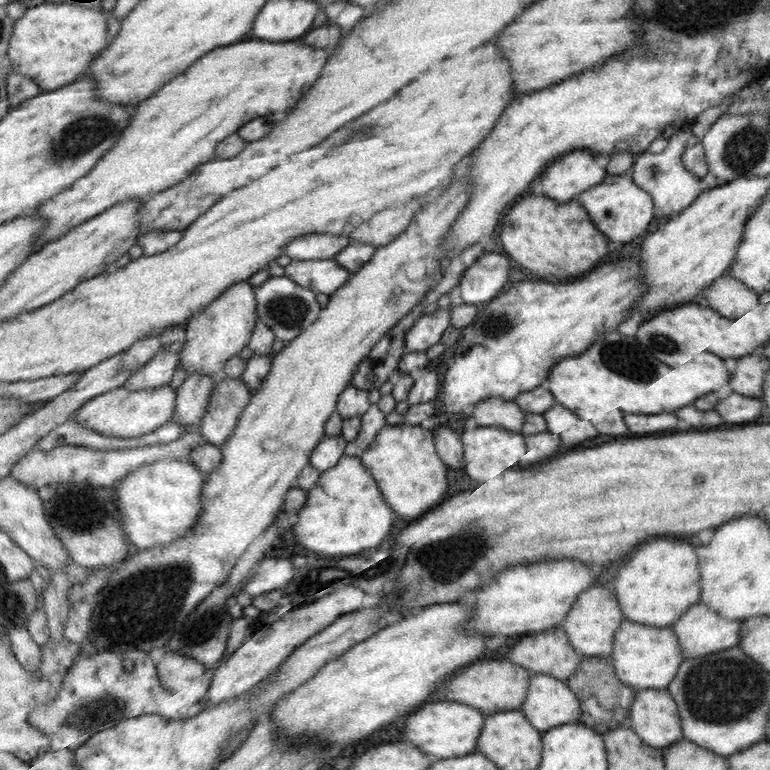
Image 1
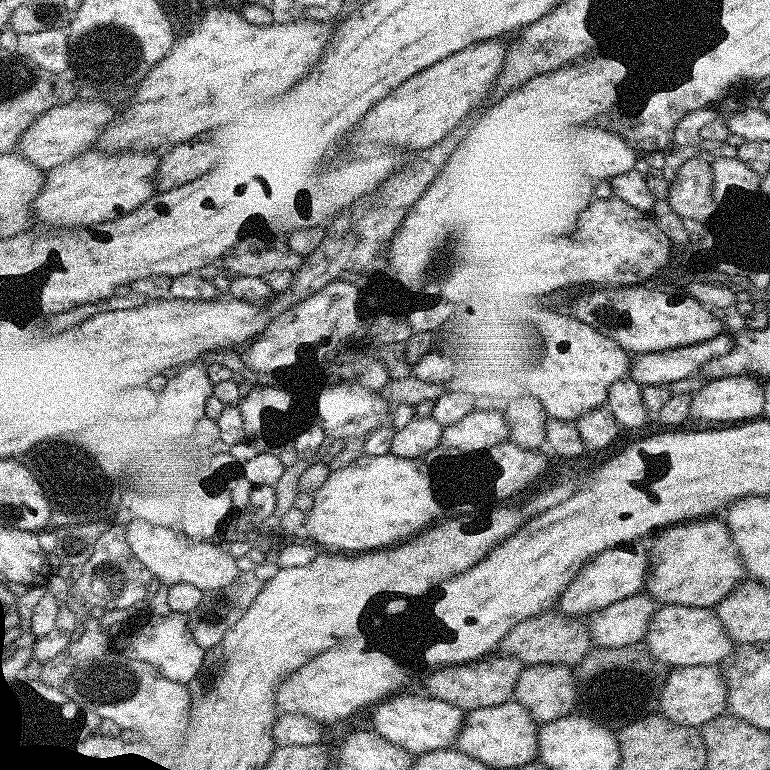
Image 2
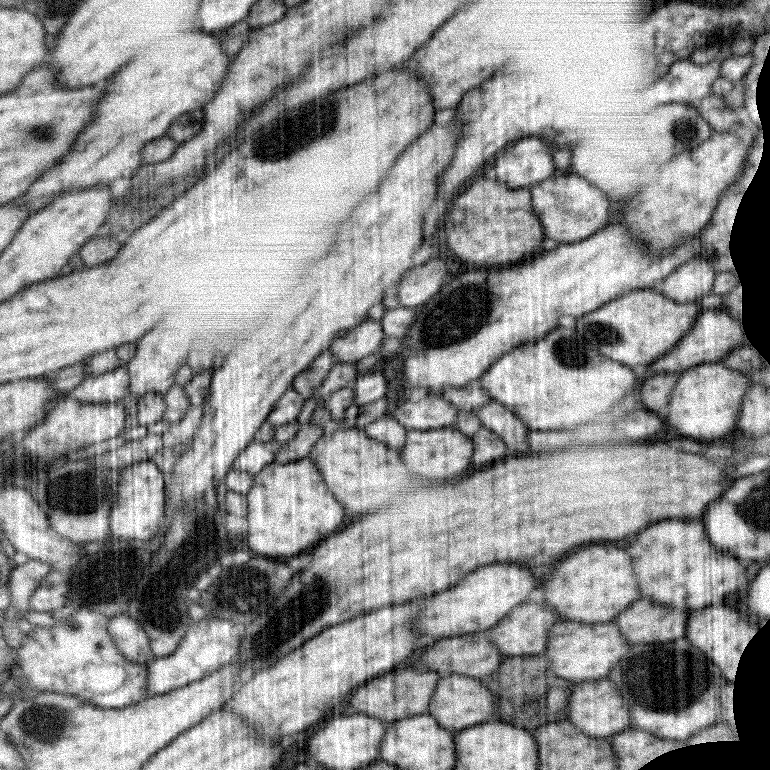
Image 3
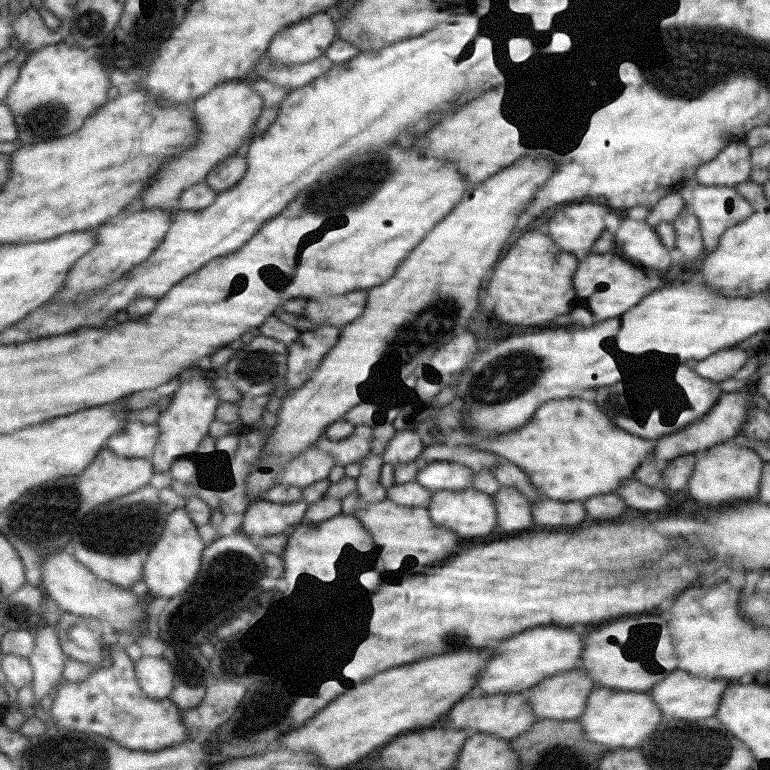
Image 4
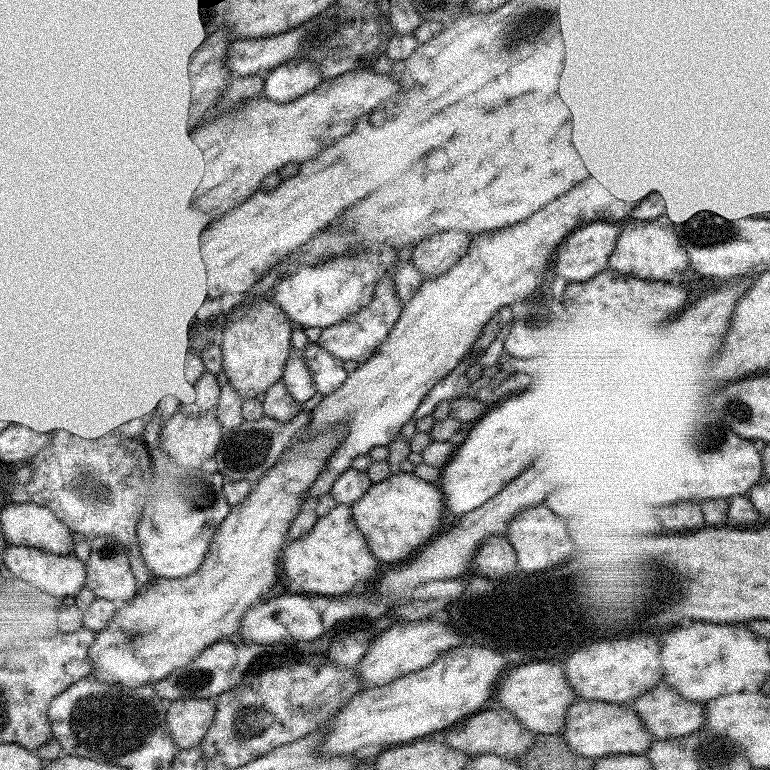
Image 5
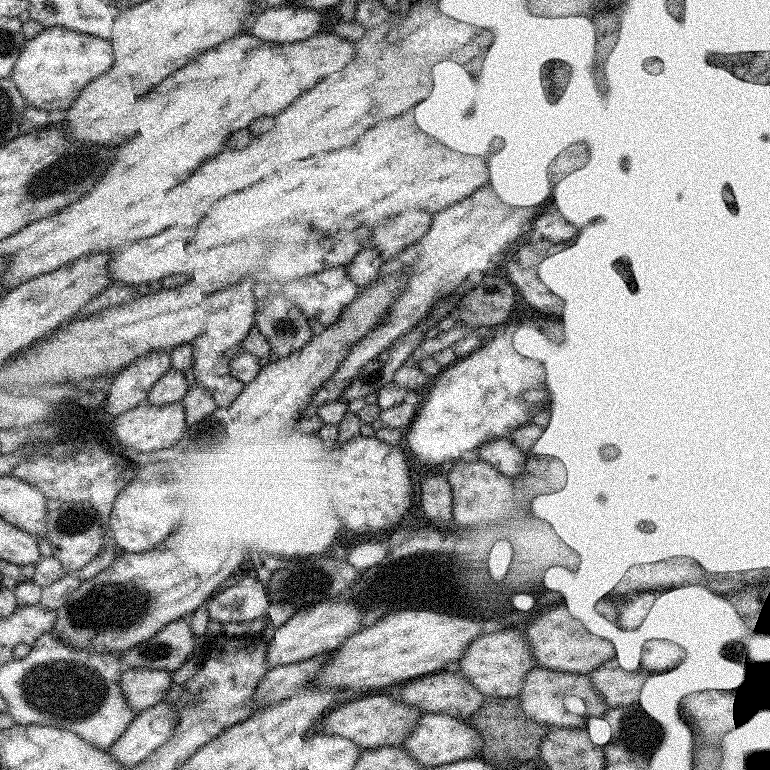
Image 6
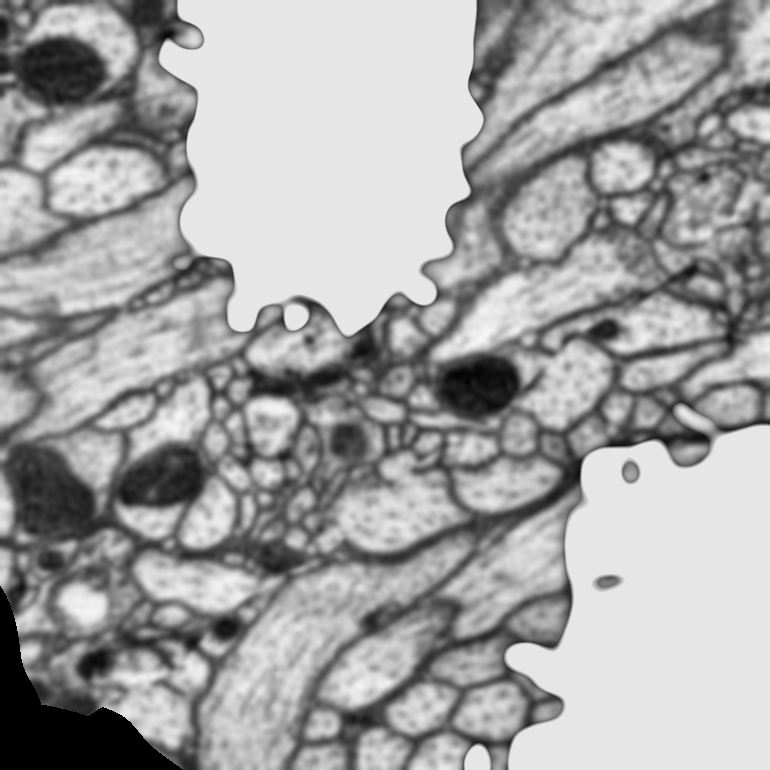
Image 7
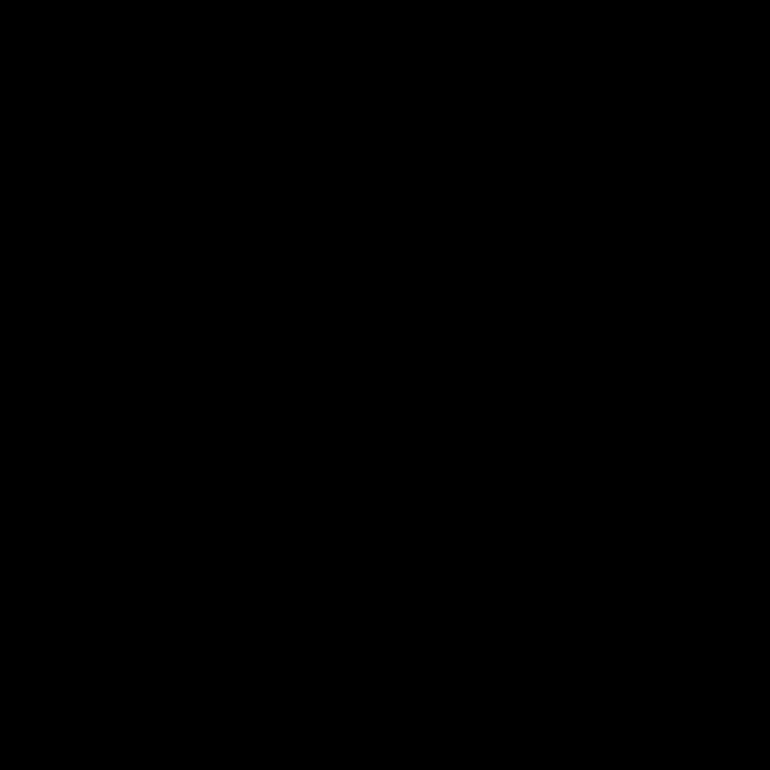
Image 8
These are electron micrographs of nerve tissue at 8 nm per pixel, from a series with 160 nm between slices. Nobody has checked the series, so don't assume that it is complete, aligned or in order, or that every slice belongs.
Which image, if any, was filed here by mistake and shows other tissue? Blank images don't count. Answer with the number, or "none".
none

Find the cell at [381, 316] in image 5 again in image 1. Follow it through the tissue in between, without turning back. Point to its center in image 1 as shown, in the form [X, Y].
[321, 275]

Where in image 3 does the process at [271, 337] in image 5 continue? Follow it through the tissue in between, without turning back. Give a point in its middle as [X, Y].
[160, 352]

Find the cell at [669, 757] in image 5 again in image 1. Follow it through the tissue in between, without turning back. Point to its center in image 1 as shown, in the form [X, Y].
[723, 703]

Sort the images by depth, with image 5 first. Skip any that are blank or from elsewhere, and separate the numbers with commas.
5, 6, 1, 3, 4, 2, 7

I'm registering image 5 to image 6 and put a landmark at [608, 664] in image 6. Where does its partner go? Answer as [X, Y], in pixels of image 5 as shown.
[666, 688]

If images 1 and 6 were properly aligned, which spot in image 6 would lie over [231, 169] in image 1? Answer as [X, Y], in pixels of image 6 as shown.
[231, 171]

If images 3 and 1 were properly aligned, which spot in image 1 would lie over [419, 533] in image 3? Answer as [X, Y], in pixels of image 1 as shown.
[506, 509]

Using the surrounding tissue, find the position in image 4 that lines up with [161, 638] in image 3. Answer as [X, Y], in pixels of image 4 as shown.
[181, 684]

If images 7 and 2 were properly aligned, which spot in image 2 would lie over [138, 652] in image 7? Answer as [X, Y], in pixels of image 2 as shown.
[164, 632]

